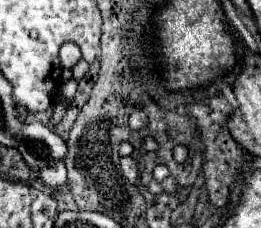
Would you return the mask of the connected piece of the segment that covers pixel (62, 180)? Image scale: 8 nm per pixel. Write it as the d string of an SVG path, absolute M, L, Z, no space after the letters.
M60 162L60 166L50 166L48 170L40 170L40 176L42 176L44 184L50 186L52 190L60 190L60 188L68 186L68 172L62 162Z

